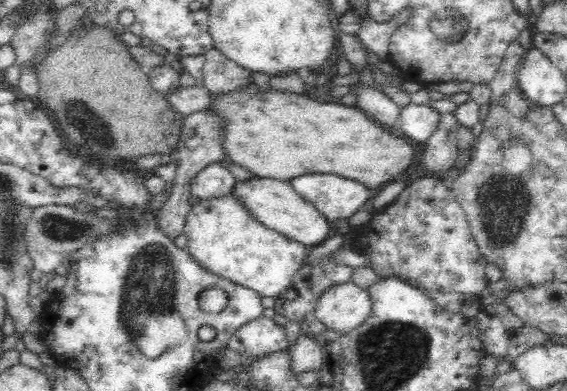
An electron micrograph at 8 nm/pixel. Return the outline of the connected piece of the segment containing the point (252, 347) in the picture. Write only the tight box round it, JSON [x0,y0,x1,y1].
[228,316,289,358]

